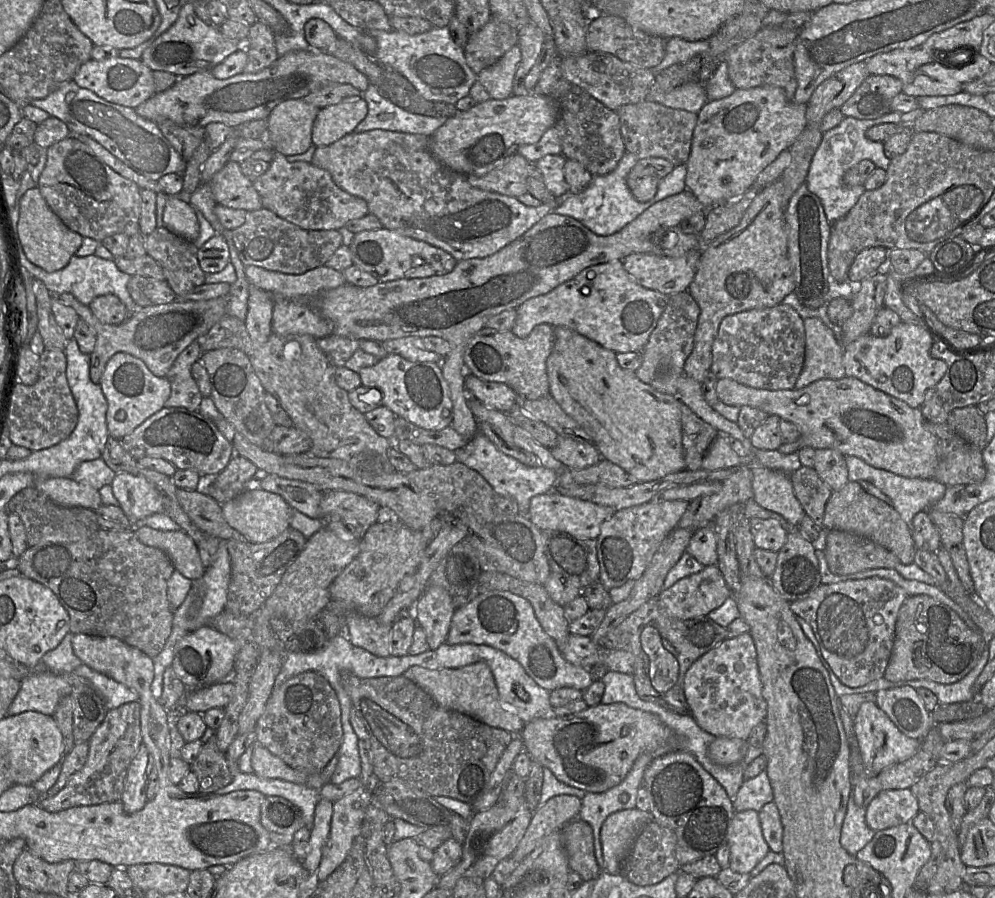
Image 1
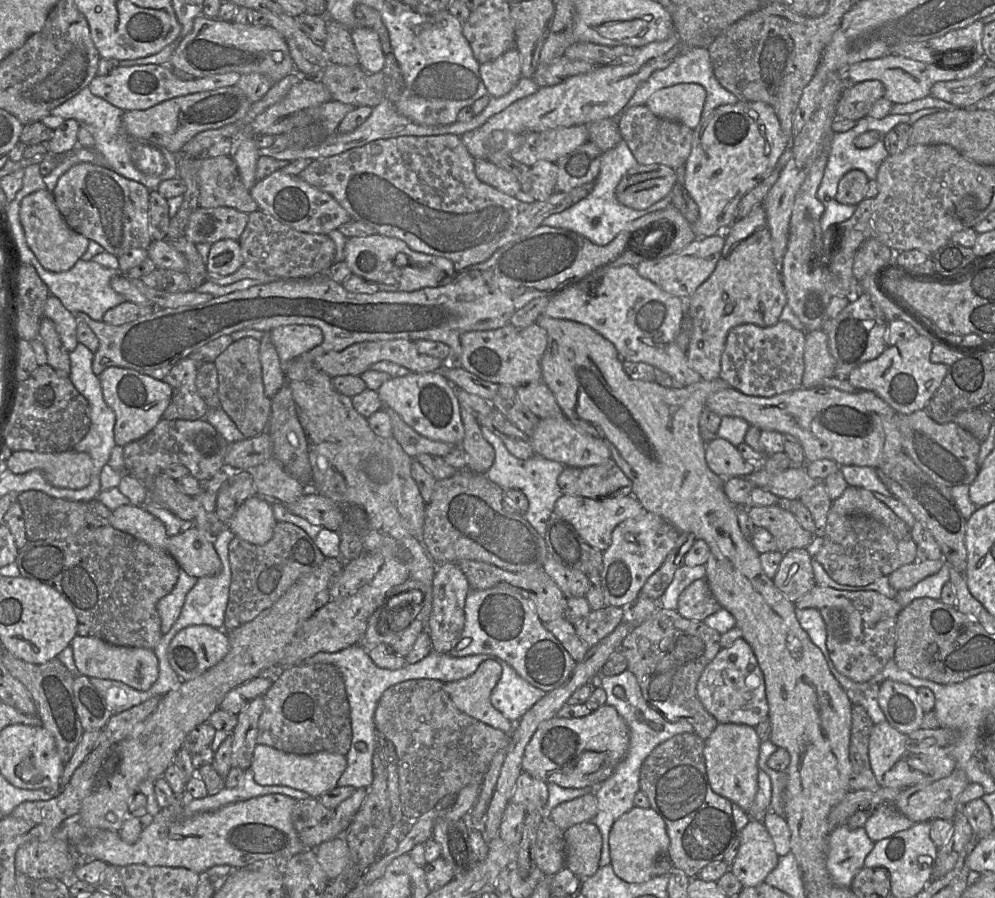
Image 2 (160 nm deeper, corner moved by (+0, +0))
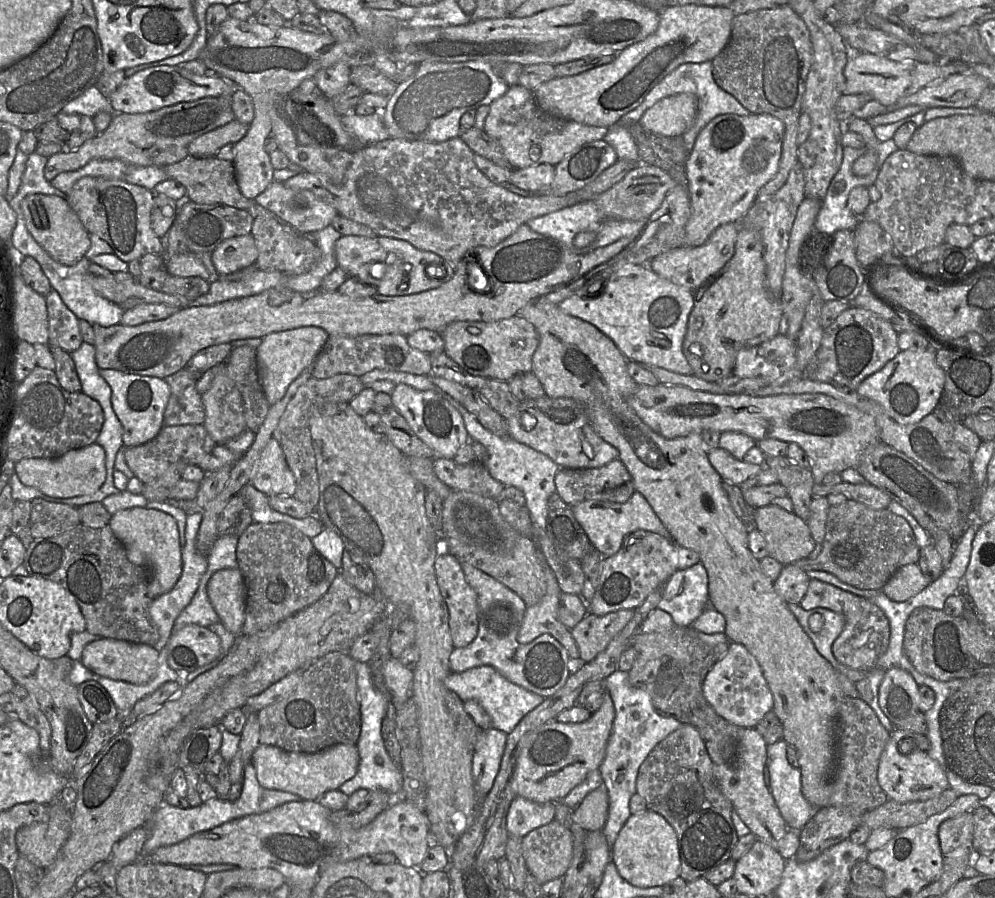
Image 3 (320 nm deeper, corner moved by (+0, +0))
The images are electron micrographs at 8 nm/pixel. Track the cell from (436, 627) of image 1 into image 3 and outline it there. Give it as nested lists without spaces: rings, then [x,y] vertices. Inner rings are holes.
[[[447,551],[435,562],[438,586],[449,611],[449,628],[454,648],[469,645],[479,626],[478,596],[465,579],[460,561]]]

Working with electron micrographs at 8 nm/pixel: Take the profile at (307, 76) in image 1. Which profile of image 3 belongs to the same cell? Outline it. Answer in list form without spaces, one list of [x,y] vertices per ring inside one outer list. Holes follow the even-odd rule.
[[[223,95],[179,102],[145,113],[115,113],[104,132],[86,140],[76,149],[50,156],[44,168],[44,177],[50,182],[58,174],[78,170],[93,159],[118,159],[138,166],[164,167],[174,164],[188,156],[191,141],[234,119],[231,98]]]

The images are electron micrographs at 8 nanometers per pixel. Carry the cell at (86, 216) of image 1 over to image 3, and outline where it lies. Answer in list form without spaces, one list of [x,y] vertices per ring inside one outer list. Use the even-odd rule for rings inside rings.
[[[85,176],[80,178],[66,194],[66,200],[75,211],[89,234],[96,234],[107,242],[119,259],[126,263],[140,258],[145,254],[162,255],[165,242],[160,239],[151,227],[151,210],[154,204],[154,192],[145,187],[128,183],[123,180]]]

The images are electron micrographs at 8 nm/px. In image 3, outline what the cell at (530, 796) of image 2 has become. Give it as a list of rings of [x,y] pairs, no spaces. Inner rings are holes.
[[[515,796],[507,814],[507,831],[510,836],[523,839],[529,832],[549,824],[555,819],[556,803],[536,803]]]

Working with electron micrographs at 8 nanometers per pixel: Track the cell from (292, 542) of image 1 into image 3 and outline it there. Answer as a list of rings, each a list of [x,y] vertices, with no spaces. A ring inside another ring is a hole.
[[[253,522],[239,536],[236,557],[247,589],[243,635],[253,635],[273,629],[284,620],[312,605],[326,594],[339,571],[314,547],[311,538],[285,522]]]

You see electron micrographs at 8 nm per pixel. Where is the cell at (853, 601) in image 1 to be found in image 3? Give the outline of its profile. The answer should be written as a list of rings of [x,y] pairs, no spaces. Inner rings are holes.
[[[810,579],[807,592],[799,605],[804,610],[820,607],[843,615],[845,625],[832,644],[832,653],[844,666],[854,670],[864,670],[872,667],[885,654],[890,640],[889,620],[870,599],[853,595],[819,580]]]

